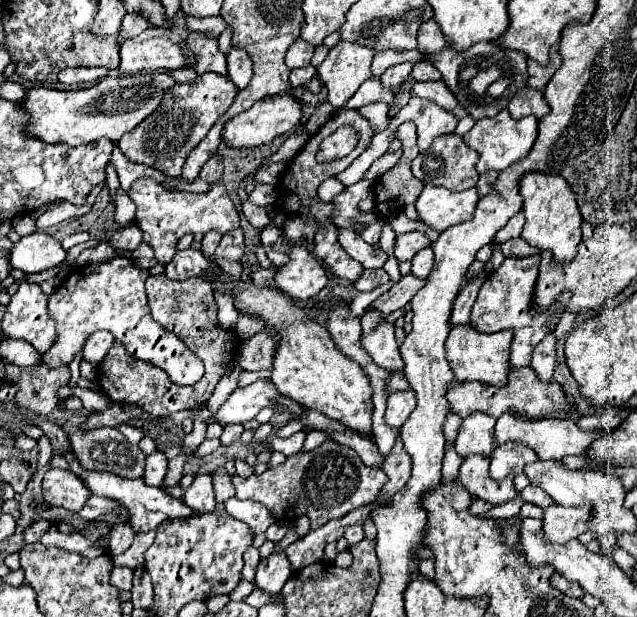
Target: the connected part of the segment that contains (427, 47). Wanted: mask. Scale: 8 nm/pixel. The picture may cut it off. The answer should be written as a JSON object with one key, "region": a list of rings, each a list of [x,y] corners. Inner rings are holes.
{"region":[[[434,18],[426,20],[426,22],[420,26],[420,30],[418,30],[418,50],[420,50],[424,56],[428,56],[428,54],[436,56],[436,54],[438,54],[440,50],[444,50],[444,48],[446,48],[446,40],[444,40],[444,36],[440,34],[440,28],[436,26]]]}

